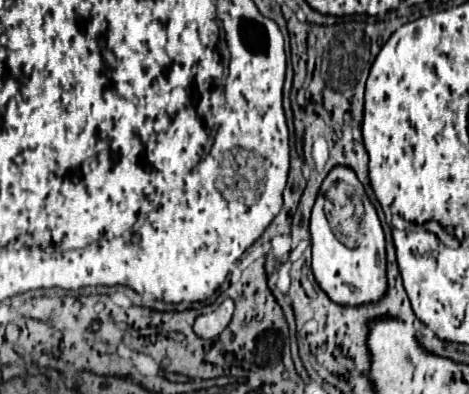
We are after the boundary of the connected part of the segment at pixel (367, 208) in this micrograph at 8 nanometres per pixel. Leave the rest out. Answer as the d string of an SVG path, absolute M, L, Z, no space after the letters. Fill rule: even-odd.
M336 166L324 180L320 194L316 198L316 204L312 208L312 218L310 218L310 236L312 236L312 272L318 282L318 286L328 294L332 302L338 302L340 306L364 306L364 304L374 304L380 302L386 296L388 290L388 280L386 280L386 240L384 240L384 230L378 220L376 208L370 204L364 186L358 182L356 174L346 168L346 166ZM336 182L352 182L356 194L360 194L364 202L364 236L358 242L356 248L346 248L334 232L330 232L330 224L324 214L324 202L328 196L328 190Z

